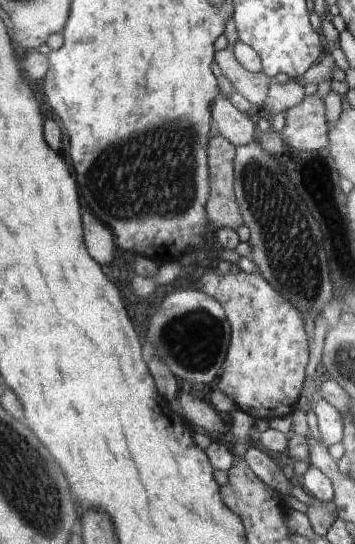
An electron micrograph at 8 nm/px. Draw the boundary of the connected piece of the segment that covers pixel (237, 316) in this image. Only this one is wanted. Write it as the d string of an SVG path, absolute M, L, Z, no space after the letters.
M208 271L200 277L198 285L199 290L211 295L219 304L224 306L227 321L231 327L231 338L220 371L217 389L226 393L238 409L244 410L254 420L270 421L292 415L303 386L306 354L305 323L299 311L295 310L290 300L283 298L258 272L247 274L243 271L239 273L229 271L223 275L216 275L216 273Z

